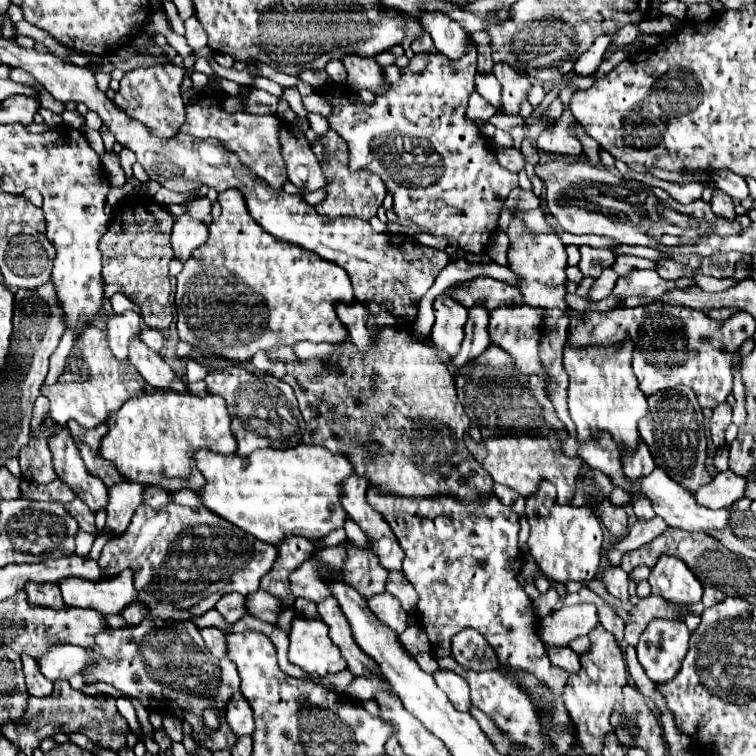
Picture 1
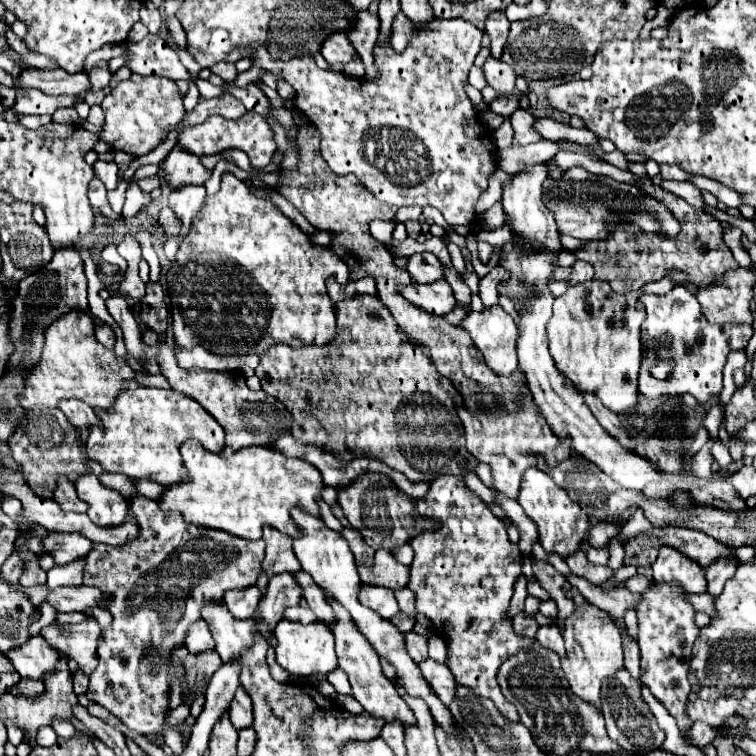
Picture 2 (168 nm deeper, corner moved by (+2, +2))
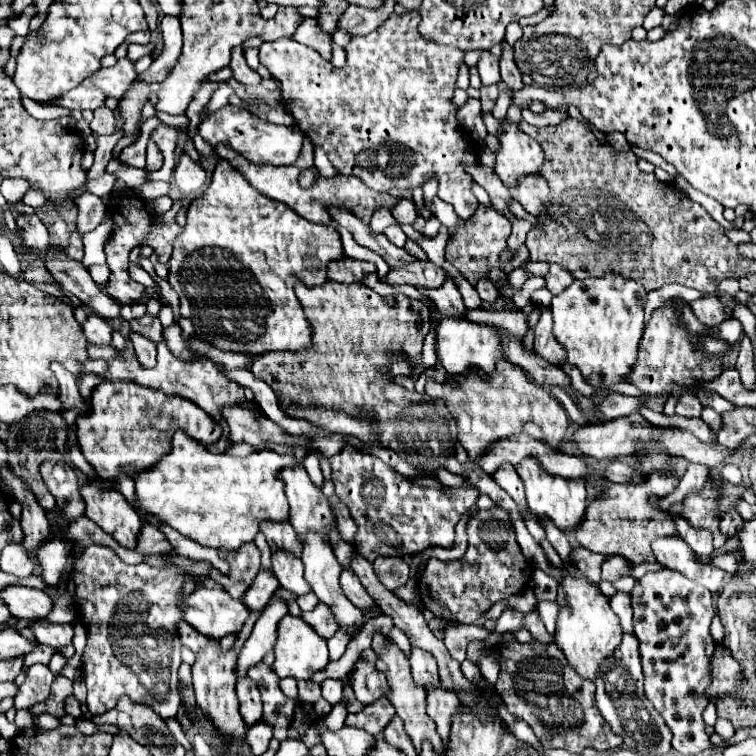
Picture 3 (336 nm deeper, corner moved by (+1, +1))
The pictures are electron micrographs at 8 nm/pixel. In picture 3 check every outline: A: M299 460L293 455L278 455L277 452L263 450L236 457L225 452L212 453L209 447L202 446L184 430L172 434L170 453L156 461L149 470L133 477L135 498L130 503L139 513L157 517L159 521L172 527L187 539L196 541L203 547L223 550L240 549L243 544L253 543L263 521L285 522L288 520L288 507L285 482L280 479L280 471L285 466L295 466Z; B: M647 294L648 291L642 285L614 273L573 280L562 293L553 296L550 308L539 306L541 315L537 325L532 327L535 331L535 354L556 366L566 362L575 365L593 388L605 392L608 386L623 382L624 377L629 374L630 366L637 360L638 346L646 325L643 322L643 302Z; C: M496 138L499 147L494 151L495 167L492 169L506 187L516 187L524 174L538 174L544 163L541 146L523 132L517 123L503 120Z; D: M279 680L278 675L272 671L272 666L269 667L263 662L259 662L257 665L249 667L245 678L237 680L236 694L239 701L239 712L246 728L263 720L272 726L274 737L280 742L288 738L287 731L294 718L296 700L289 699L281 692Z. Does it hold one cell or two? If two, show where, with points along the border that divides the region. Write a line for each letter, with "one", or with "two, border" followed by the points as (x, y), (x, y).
A: one
B: two, border (550, 308), (551, 330), (553, 336), (564, 348), (566, 361)
C: one
D: two, border (247, 675), (256, 685), (261, 697), (262, 719)

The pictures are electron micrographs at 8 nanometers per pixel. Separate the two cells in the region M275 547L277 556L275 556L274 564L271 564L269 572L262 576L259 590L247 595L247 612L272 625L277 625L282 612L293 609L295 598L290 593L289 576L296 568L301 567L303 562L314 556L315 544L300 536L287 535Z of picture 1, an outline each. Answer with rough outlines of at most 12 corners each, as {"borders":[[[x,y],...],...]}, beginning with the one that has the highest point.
{"borders":[[[296,535],[275,545],[277,556],[259,589],[293,605],[289,576],[314,556],[315,544]],[[259,589],[247,595],[248,613],[277,625],[293,609]]]}

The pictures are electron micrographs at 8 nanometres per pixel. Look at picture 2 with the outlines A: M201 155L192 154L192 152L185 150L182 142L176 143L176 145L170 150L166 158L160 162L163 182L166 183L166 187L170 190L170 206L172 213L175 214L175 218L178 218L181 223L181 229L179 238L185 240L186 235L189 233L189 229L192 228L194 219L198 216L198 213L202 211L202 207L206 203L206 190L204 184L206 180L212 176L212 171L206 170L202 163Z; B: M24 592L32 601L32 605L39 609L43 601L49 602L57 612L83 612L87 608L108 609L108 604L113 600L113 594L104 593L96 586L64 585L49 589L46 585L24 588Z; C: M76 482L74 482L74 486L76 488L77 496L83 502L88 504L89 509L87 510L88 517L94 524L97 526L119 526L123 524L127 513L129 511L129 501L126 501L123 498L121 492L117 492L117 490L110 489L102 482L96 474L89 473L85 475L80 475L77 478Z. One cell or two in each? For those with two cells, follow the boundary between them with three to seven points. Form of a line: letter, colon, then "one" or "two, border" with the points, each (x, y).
A: two, border (202, 185), (190, 184), (181, 190), (170, 193)
B: one
C: one

